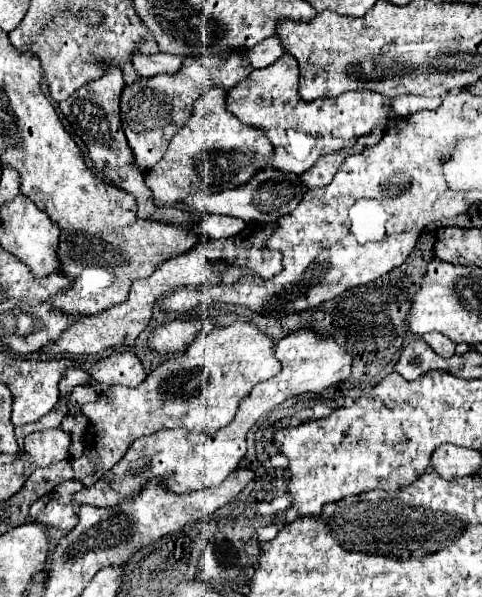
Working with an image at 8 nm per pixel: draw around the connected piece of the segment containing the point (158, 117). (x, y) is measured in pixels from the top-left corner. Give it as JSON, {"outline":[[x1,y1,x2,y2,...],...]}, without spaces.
{"outline":[[230,53,230,57,224,59,218,55,206,55,206,57,188,57,182,63,182,69,174,75,162,73,158,77,148,79,140,77,132,85,124,85,120,97,120,117,128,143,136,155,136,165,140,169,150,169,164,157,170,139,174,137,174,133,178,133,178,127,182,127,190,119,194,101,202,93,206,93,210,87,232,89,252,71,254,67,250,65,250,61,246,61,246,53]]}

